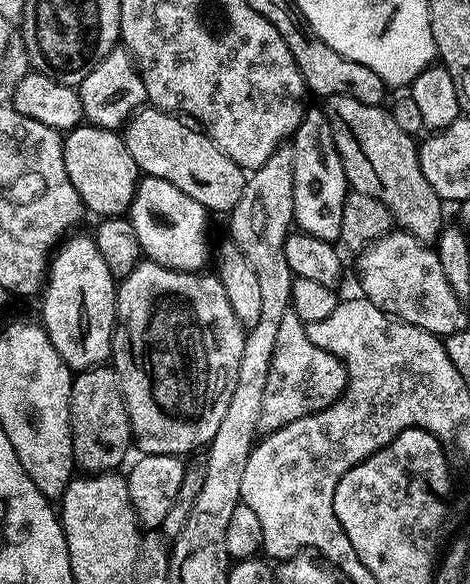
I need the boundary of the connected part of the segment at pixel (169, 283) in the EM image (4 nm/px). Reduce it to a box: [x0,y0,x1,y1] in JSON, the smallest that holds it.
[111,259,246,457]

